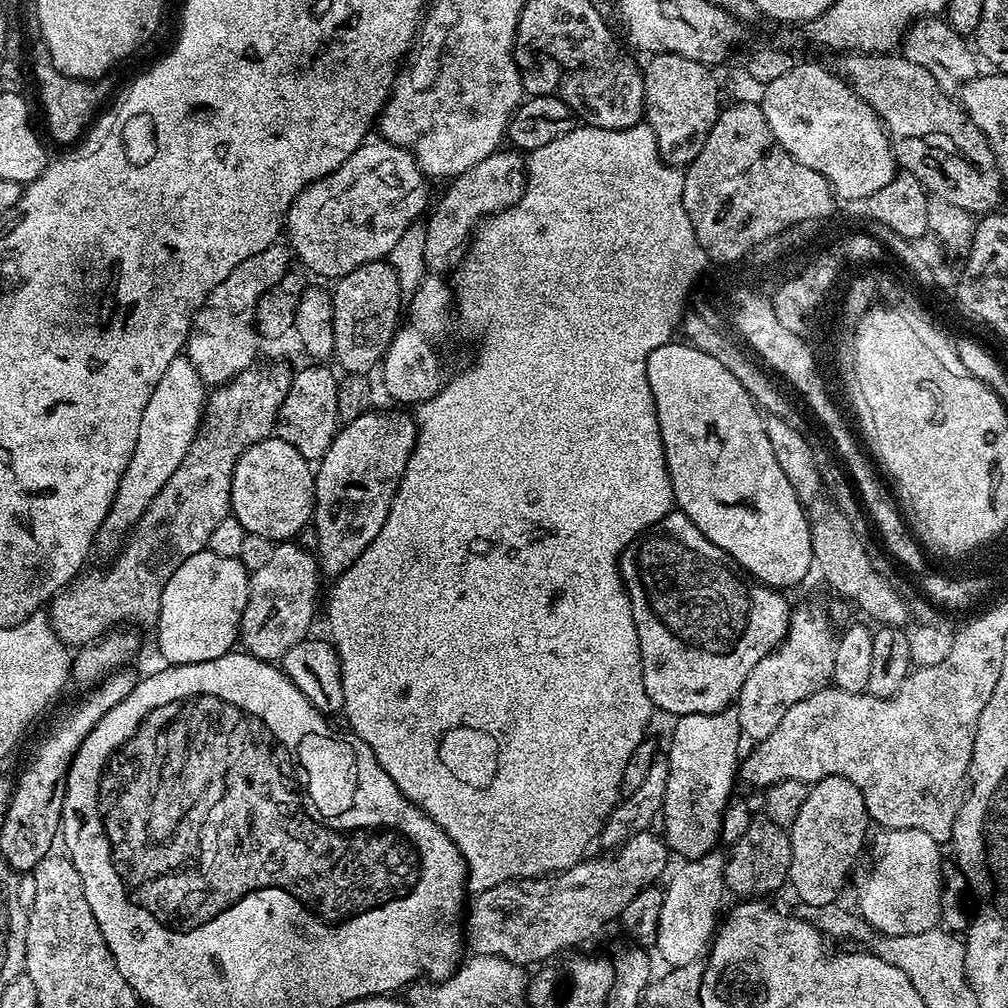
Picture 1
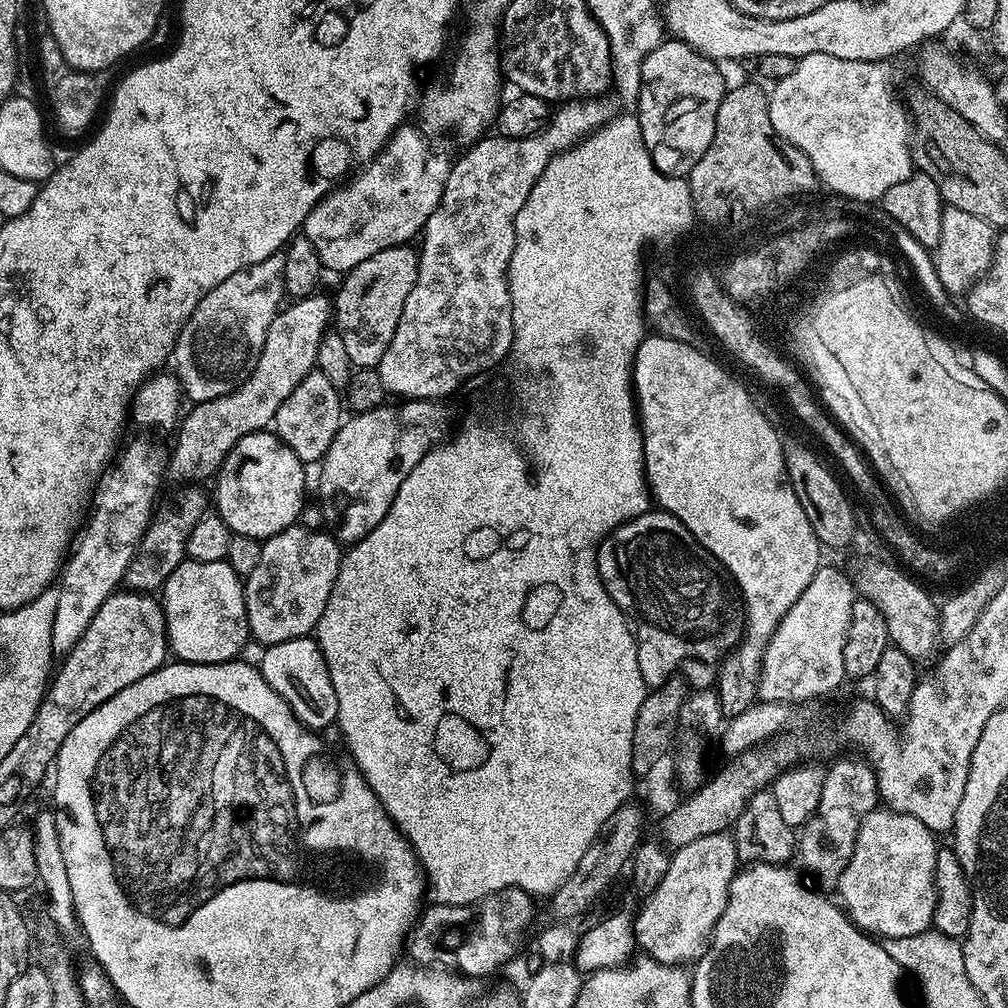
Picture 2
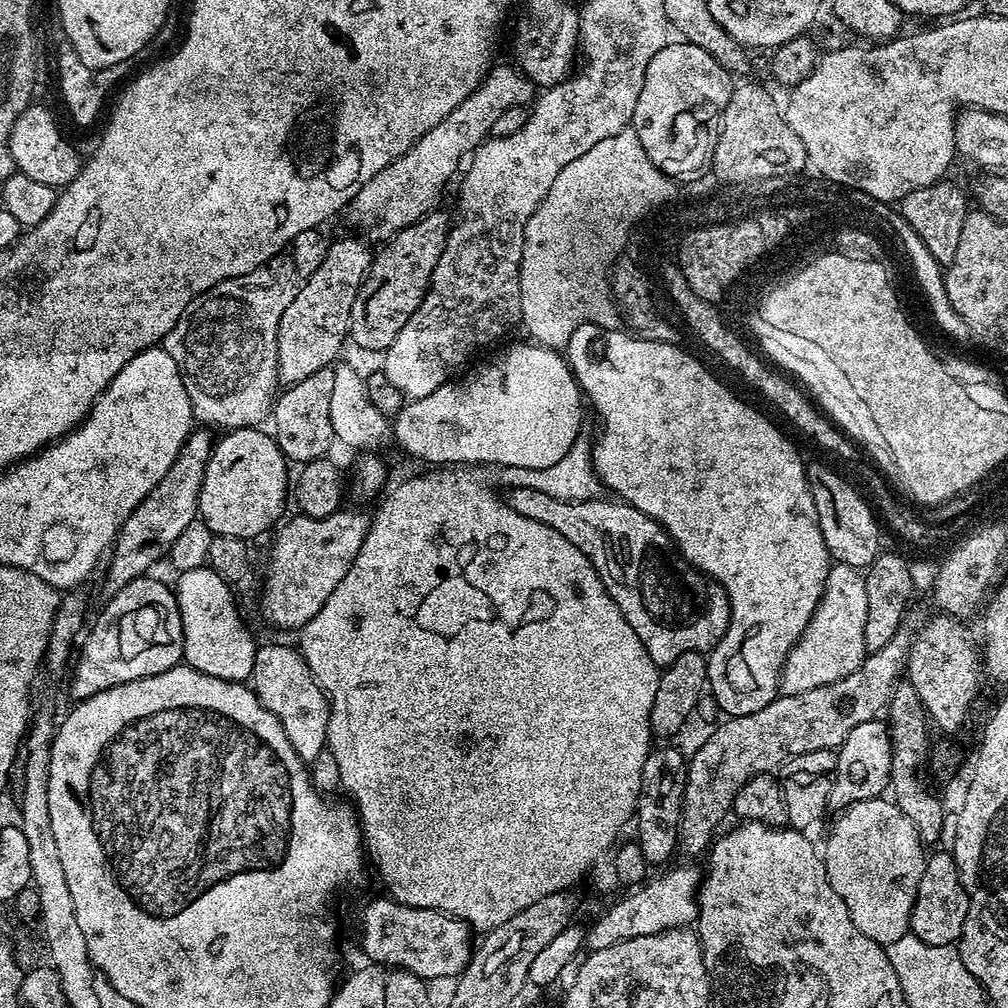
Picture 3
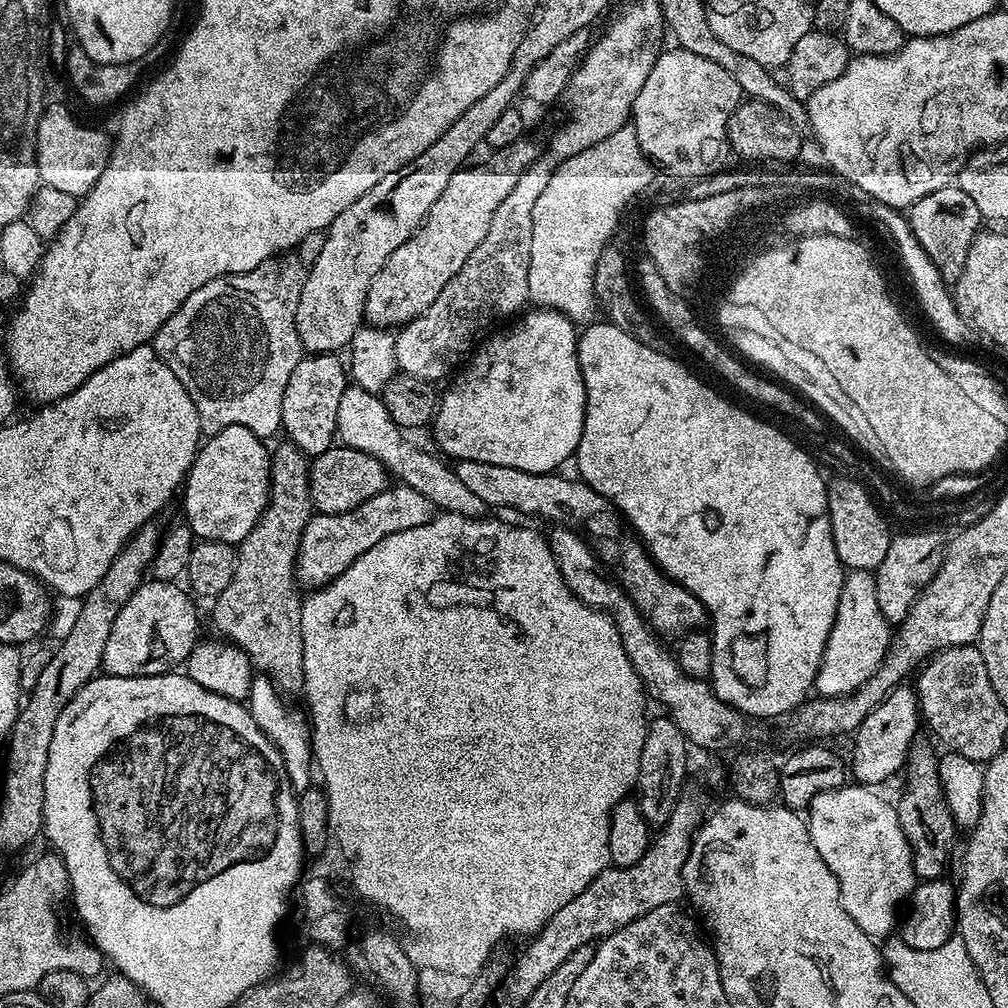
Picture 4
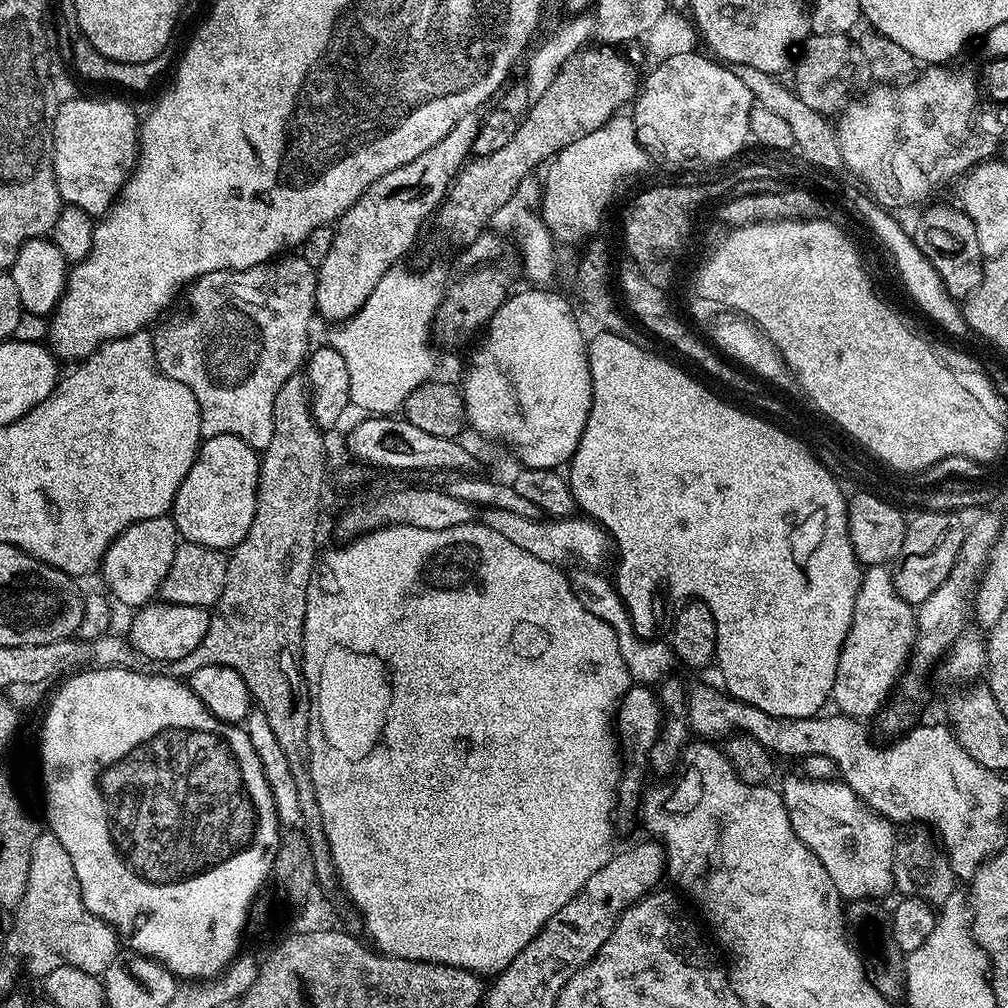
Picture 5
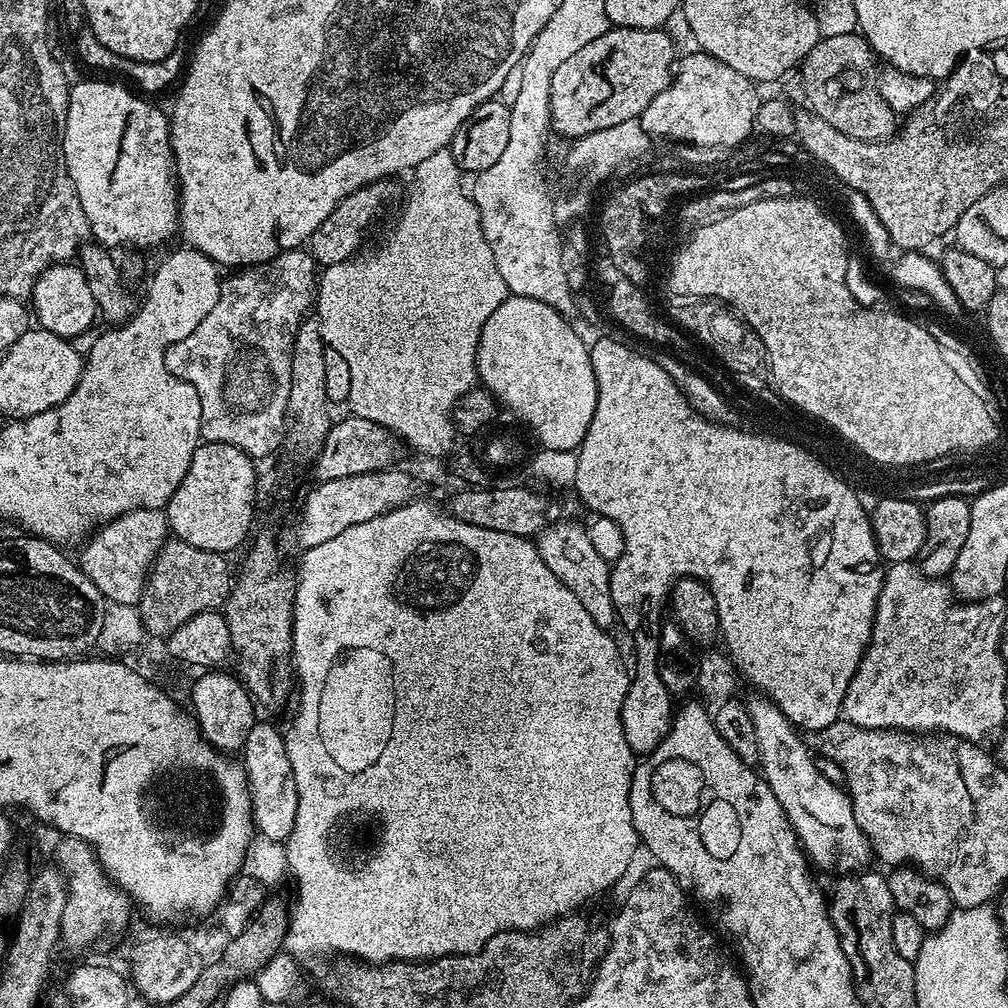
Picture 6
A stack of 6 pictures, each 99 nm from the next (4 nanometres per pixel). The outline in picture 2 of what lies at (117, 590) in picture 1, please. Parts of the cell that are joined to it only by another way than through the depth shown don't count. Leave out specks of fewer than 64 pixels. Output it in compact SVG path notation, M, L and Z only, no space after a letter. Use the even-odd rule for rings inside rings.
M184 486L179 489L176 501L169 508L157 513L148 525L136 549L136 556L126 570L123 583L133 592L155 593L163 589L166 578L186 559L186 542L190 538L190 530L209 511L210 500L204 497L200 486Z

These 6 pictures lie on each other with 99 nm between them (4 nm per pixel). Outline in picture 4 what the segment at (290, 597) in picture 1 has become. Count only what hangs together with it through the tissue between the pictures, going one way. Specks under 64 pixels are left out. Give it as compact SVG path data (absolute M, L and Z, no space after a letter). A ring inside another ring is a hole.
M397 483L395 487L387 486L380 493L367 498L360 505L354 506L352 510L346 510L345 513L312 515L310 522L306 522L306 530L302 530L302 542L298 546L296 555L296 582L301 589L323 588L338 574L345 572L359 556L366 554L366 550L370 550L370 546L374 546L382 537L398 534L398 530L410 530L414 526L422 526L437 515L436 505L430 502L430 498L418 494L418 490L401 483Z

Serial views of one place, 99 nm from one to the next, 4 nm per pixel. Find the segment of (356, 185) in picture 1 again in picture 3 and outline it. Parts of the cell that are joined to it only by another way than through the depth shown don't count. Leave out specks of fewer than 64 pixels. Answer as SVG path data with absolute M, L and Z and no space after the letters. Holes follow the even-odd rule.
M505 62L497 68L496 65L489 67L476 89L453 112L446 114L446 118L438 122L438 126L422 134L422 138L418 138L418 142L414 142L414 146L410 146L406 154L390 162L390 166L378 170L378 174L374 174L370 182L360 185L358 194L346 209L349 222L354 227L361 228L369 241L384 242L406 226L421 220L439 205L436 203L439 202L448 179L457 175L466 154L475 152L489 139L494 121L506 110L531 105L537 92L537 85L526 80L519 68L511 63Z

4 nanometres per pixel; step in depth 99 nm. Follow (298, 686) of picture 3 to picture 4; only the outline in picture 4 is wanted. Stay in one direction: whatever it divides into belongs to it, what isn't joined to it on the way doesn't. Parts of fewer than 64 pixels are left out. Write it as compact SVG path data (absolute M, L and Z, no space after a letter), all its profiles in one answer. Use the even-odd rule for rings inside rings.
M263 674L253 675L252 685L248 691L246 701L247 710L254 718L254 722L258 722L262 734L266 734L266 738L270 738L270 742L274 742L274 746L282 754L282 762L286 766L288 780L291 782L293 789L297 793L301 793L307 790L314 780L312 734L305 713L303 711L301 711L302 713L291 712L288 709L287 702L283 699L287 700L280 689L272 683L272 679L269 676Z

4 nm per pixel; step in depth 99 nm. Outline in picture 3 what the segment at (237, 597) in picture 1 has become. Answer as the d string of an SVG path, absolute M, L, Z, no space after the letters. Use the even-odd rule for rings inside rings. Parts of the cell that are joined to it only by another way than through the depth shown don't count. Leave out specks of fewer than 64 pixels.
M207 566L186 570L175 578L177 580L176 584L174 583L174 591L178 610L182 614L182 634L184 635L183 663L202 674L210 674L210 678L247 681L254 670L258 641L252 637L251 630L244 625L244 620L240 617L240 608L236 605L235 594L232 593L233 585L223 580L213 568Z

